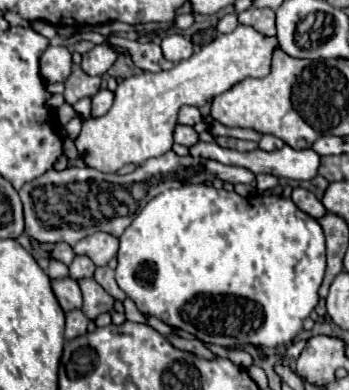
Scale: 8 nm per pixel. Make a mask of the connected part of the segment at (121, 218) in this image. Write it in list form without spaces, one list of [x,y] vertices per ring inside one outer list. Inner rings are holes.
[[[174,151],[164,153],[158,159],[148,159],[144,165],[136,167],[128,175],[102,173],[90,167],[68,167],[64,171],[50,169],[42,177],[26,183],[20,189],[20,199],[24,205],[26,235],[38,243],[68,243],[74,245],[82,237],[100,229],[116,237],[132,223],[138,209],[150,199],[166,189],[180,187],[186,183],[206,183],[212,179],[222,179],[228,183],[252,183],[254,173],[244,167],[222,165],[212,159],[202,157],[178,157]]]

